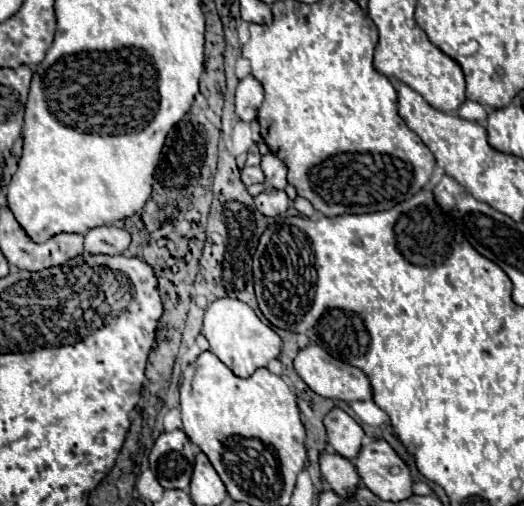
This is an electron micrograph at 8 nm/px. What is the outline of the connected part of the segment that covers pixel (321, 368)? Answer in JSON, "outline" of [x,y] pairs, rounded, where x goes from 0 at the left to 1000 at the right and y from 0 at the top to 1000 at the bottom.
{"outline":[[[584,682],[580,690],[569,694],[569,702],[561,706],[561,729],[565,737],[576,745],[576,753],[607,781],[626,785],[626,789],[653,789],[653,792],[698,792],[710,789],[710,765],[702,745],[683,729],[672,725],[656,713],[637,709],[634,702],[626,702],[611,682]]]}

